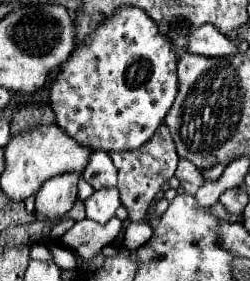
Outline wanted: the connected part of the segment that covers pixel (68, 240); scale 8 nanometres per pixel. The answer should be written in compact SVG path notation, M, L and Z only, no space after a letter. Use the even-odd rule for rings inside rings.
M117 217L111 219L107 225L99 225L95 221L83 219L83 221L77 221L61 237L61 245L77 253L83 261L91 261L103 251L103 247L111 245L119 237L121 229L123 229L123 223Z

